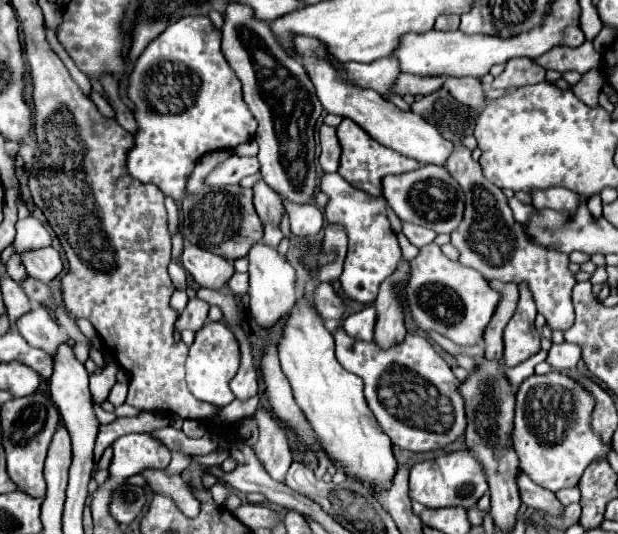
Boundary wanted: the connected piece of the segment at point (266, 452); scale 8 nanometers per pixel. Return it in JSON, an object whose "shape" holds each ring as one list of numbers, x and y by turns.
{"shape":[[263,406,257,408,255,418,259,428,259,438,251,448,253,452,257,452,257,458,261,458,261,464,265,464,265,470,269,472,269,476,273,476,273,480,277,482,283,482,293,462,285,428]]}

